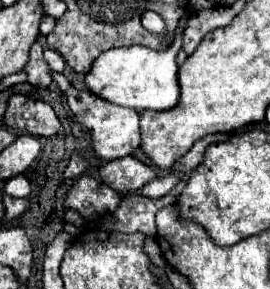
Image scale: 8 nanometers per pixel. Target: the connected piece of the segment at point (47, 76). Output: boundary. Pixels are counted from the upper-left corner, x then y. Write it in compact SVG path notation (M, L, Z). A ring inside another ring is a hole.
M38 42L32 44L30 48L30 60L24 68L28 72L28 82L30 84L52 84L52 70L50 66L44 62L44 56L42 56L42 46Z

